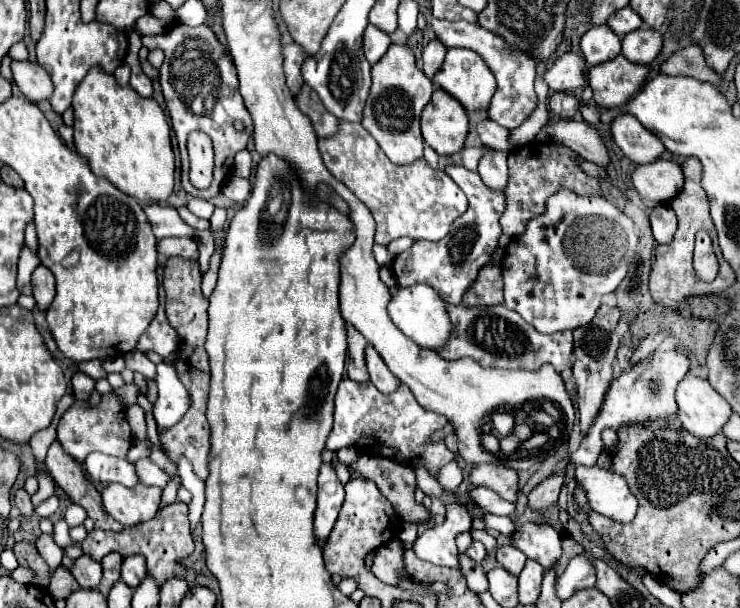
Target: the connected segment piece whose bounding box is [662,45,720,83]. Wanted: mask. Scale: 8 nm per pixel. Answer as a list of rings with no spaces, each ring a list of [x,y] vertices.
[[[690,45],[686,49],[682,49],[682,53],[674,53],[664,65],[662,71],[666,75],[686,75],[686,77],[694,77],[698,81],[708,81],[708,83],[718,83],[720,75],[716,75],[716,71],[712,71],[704,59],[702,47],[700,45]]]

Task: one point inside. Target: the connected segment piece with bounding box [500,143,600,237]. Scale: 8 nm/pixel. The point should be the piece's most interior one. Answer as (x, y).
(536, 172)

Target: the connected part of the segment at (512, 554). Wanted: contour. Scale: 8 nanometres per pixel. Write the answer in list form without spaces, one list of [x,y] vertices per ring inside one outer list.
[[[502,545],[502,547],[496,551],[496,555],[498,555],[498,563],[500,563],[506,571],[510,571],[512,575],[520,575],[520,571],[524,569],[526,555],[524,555],[522,551],[514,549],[512,545]]]

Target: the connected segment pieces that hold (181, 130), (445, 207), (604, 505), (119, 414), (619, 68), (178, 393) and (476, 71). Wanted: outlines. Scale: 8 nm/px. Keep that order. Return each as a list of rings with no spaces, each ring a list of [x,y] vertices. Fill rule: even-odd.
[[[174,21],[166,33],[142,37],[142,45],[148,49],[160,47],[166,55],[164,65],[160,67],[160,85],[162,85],[166,107],[168,107],[170,119],[172,119],[172,129],[174,129],[178,149],[180,149],[182,187],[192,197],[212,199],[214,195],[218,195],[218,191],[222,189],[222,185],[226,181],[226,175],[232,171],[230,165],[234,161],[234,155],[248,145],[252,131],[254,131],[252,117],[248,115],[248,109],[244,107],[244,101],[240,99],[238,75],[236,75],[236,67],[232,63],[232,57],[228,55],[228,49],[218,41],[218,37],[214,35],[214,31],[208,23],[202,23],[198,27],[188,27],[182,21]],[[236,119],[244,121],[244,125],[246,125],[244,133],[234,131],[232,123]],[[192,131],[208,133],[212,139],[212,145],[214,145],[214,155],[216,155],[214,181],[208,189],[196,189],[188,179],[186,139]]]
[[[342,121],[338,135],[318,139],[318,147],[328,171],[374,215],[374,241],[378,245],[388,245],[398,237],[438,241],[448,235],[454,219],[466,211],[466,195],[444,171],[432,169],[426,159],[418,159],[410,165],[394,165],[360,123]]]
[[[596,465],[576,467],[576,481],[584,489],[592,511],[622,523],[628,523],[636,515],[638,503],[624,477]]]
[[[78,371],[72,377],[72,385],[74,385],[76,403],[62,415],[62,419],[58,423],[58,441],[64,449],[64,453],[72,455],[72,459],[76,459],[80,463],[92,451],[104,451],[106,455],[112,455],[112,457],[126,457],[130,443],[132,443],[132,433],[130,433],[130,427],[128,427],[128,421],[126,421],[126,405],[118,397],[118,393],[110,391],[110,393],[102,395],[100,405],[90,409],[82,401],[92,393],[94,379]]]
[[[618,55],[610,61],[590,67],[588,83],[594,91],[594,101],[602,109],[622,107],[638,89],[644,85],[648,75],[646,65],[628,61],[624,55]]]
[[[170,363],[156,365],[156,385],[158,399],[152,407],[158,431],[176,425],[188,411],[188,393],[184,385],[176,379],[176,371]]]
[[[448,49],[442,71],[434,75],[432,83],[456,97],[468,111],[488,109],[496,91],[496,79],[488,65],[468,49]]]

